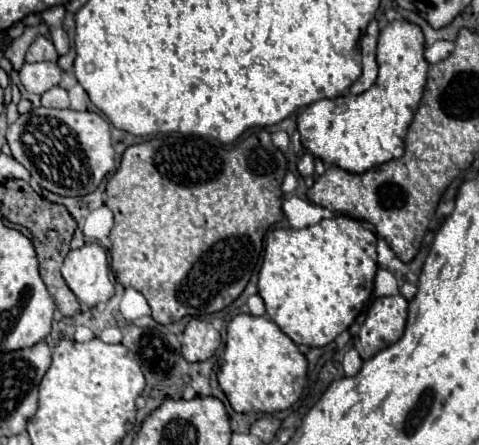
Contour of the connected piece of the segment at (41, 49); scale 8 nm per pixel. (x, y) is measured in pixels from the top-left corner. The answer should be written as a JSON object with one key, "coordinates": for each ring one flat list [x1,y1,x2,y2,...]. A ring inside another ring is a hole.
{"coordinates":[[38,36,32,42,32,46,28,48,28,52,26,52,26,62,42,62,42,60,56,62,58,60,58,52,56,52,54,44,48,38]]}

